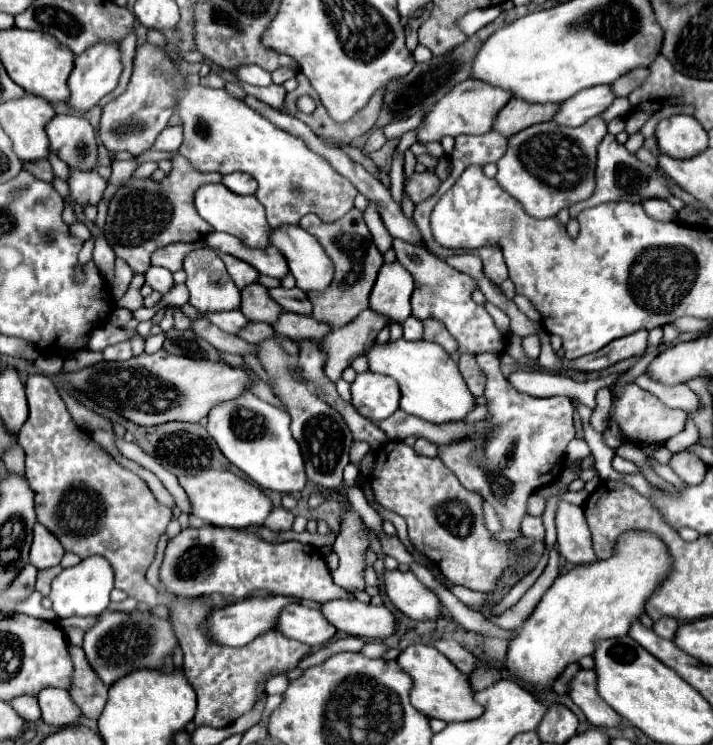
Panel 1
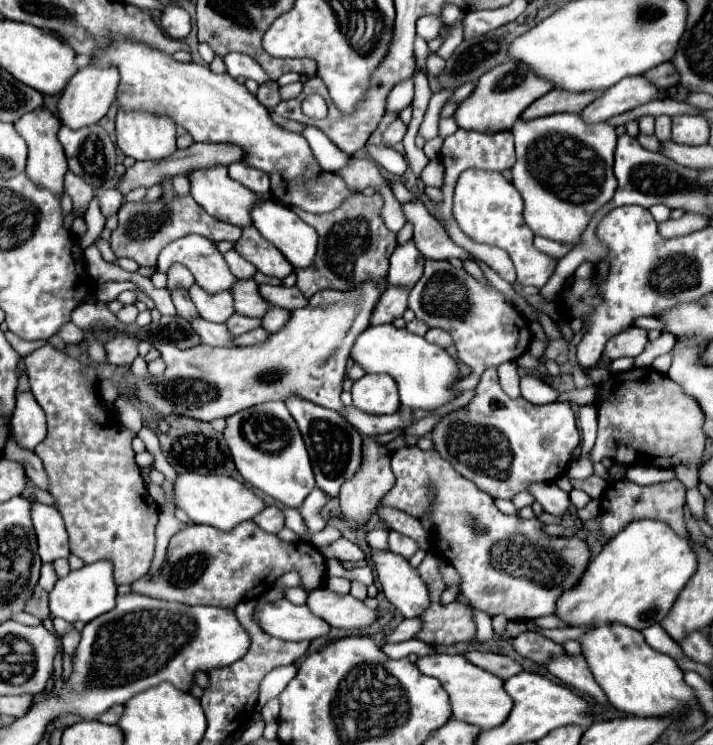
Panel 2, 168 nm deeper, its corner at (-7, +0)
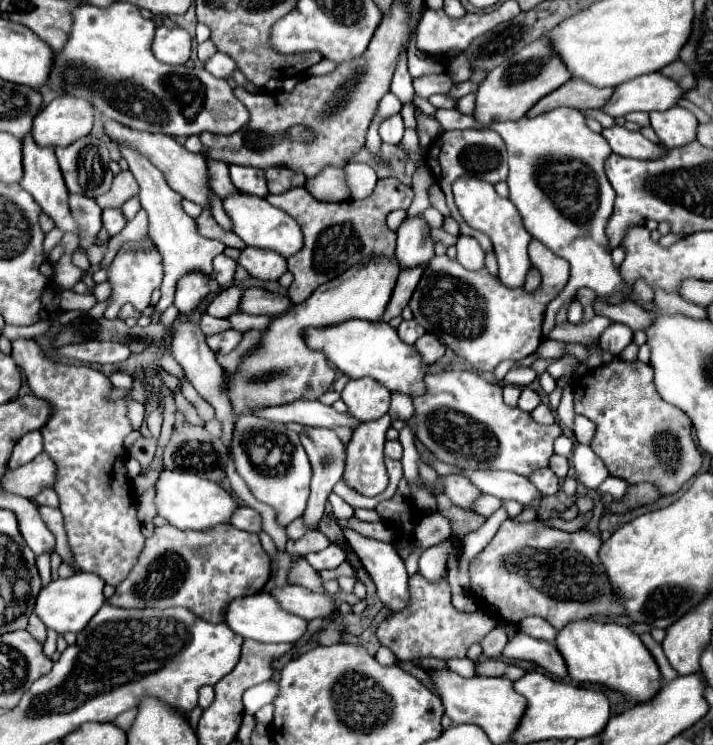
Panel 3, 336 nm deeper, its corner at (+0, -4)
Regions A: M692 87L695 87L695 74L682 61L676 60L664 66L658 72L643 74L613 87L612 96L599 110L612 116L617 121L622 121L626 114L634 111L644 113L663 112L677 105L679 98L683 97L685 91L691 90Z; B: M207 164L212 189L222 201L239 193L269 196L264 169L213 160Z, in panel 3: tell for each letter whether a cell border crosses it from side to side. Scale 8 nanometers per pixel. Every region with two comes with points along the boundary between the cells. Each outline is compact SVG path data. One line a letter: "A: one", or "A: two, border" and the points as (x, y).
A: two, border (659, 70), (672, 79), (685, 90)
B: two, border (229, 165), (228, 175), (230, 180), (240, 192)

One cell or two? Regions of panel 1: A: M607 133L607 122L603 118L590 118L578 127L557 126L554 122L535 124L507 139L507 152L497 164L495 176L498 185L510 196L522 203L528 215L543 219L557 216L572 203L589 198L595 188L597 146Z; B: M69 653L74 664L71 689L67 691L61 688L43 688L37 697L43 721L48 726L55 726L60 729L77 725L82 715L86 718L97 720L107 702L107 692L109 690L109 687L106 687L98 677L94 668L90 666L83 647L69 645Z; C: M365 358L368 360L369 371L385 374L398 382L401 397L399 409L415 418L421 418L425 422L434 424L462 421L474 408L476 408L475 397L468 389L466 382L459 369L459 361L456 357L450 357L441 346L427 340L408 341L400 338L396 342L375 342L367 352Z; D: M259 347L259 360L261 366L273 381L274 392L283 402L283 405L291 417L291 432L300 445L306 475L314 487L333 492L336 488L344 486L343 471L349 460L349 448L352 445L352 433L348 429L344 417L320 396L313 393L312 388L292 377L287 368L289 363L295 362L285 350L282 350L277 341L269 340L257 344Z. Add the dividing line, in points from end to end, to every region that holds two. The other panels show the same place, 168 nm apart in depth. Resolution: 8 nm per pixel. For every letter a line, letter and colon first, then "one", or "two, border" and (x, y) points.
A: one
B: two, border (69, 691), (71, 699), (82, 714)
C: one
D: one

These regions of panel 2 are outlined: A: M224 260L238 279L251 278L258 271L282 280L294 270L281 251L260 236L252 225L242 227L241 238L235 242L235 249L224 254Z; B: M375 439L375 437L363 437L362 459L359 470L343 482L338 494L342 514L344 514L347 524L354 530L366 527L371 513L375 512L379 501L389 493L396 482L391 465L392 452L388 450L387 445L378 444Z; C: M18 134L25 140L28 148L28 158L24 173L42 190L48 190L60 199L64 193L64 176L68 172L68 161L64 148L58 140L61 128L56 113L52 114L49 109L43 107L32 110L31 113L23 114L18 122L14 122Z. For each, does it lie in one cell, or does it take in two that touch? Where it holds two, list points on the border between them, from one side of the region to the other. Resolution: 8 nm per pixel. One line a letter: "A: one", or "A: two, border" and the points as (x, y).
A: two, border (233, 249), (246, 259), (258, 270)
B: one
C: one

